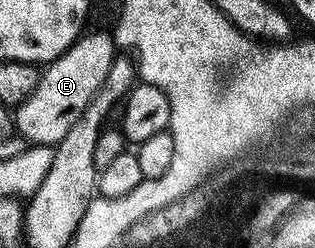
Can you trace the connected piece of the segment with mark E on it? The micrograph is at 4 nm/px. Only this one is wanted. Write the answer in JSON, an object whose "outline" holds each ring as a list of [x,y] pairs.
{"outline":[[[82,33],[73,46],[67,48],[67,52],[63,52],[63,56],[59,56],[54,62],[48,63],[41,70],[41,79],[35,88],[35,92],[31,92],[31,96],[27,96],[27,100],[23,100],[23,104],[16,107],[16,133],[21,135],[29,144],[56,146],[59,140],[63,140],[63,136],[67,136],[67,131],[70,130],[71,124],[75,124],[75,120],[79,120],[83,108],[89,103],[91,96],[95,96],[99,84],[103,84],[103,80],[107,80],[107,72],[111,72],[111,64],[115,57],[115,43],[108,33],[89,33]]]}

